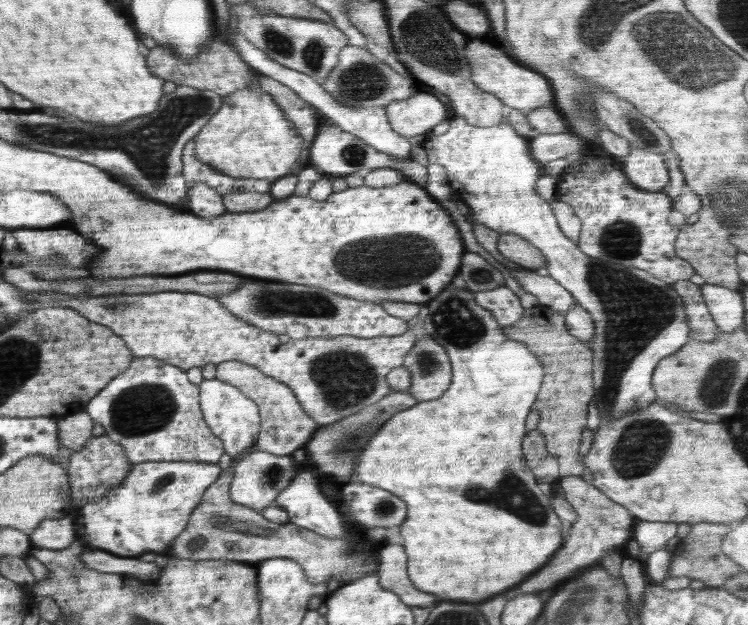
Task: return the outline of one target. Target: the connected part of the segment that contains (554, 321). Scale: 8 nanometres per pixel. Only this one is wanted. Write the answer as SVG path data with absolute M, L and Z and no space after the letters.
M541 304L530 309L525 309L525 315L516 324L501 327L501 330L504 331L504 334L510 340L526 343L530 352L533 352L543 364L545 375L532 411L538 412L541 416L541 420L537 424L537 429L545 438L547 451L558 461L559 476L583 476L585 466L578 461L578 447L580 446L580 440L582 440L582 430L587 425L587 408L595 393L592 351L585 342L571 335L565 323L565 315L554 312L551 308L542 306Z

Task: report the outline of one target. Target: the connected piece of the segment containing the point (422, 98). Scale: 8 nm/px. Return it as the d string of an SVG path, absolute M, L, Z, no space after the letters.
M420 86L406 100L392 101L385 111L392 130L407 139L427 136L436 124L448 118L446 106L432 91Z

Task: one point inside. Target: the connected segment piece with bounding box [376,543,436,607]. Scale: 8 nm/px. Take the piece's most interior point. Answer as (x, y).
(392, 574)

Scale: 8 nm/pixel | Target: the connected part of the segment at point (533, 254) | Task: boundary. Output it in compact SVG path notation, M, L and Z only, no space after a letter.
M512 232L500 233L497 247L504 258L516 262L524 269L536 271L547 265L541 250Z

